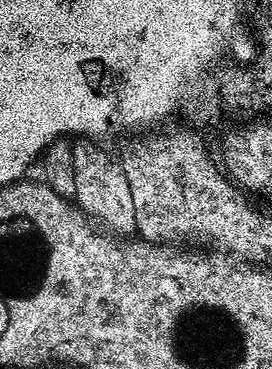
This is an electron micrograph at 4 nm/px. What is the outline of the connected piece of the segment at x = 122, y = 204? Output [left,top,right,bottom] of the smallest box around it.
[73,141,136,237]

